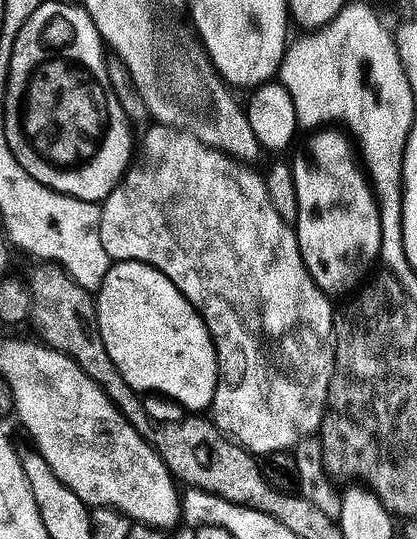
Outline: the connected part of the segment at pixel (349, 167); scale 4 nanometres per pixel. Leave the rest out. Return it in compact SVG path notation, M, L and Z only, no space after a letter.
M318 130L313 136L314 141L303 152L295 151L292 159L296 198L300 198L296 225L300 254L308 274L323 292L353 293L367 279L366 271L379 263L382 211L378 209L378 199L374 197L365 171L356 163L356 152L347 133Z

